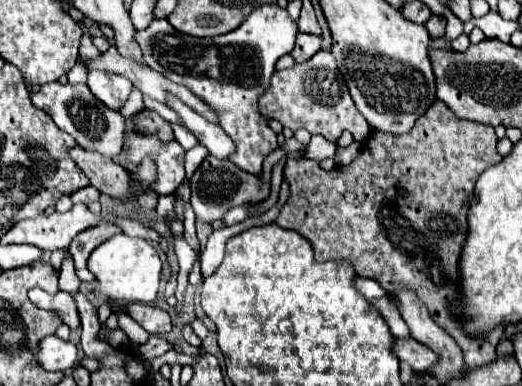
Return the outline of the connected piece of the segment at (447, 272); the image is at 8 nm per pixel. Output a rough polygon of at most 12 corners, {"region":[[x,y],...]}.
{"region":[[442,101],[346,167],[288,159],[276,223],[412,287],[472,367],[460,255],[494,127]]}

